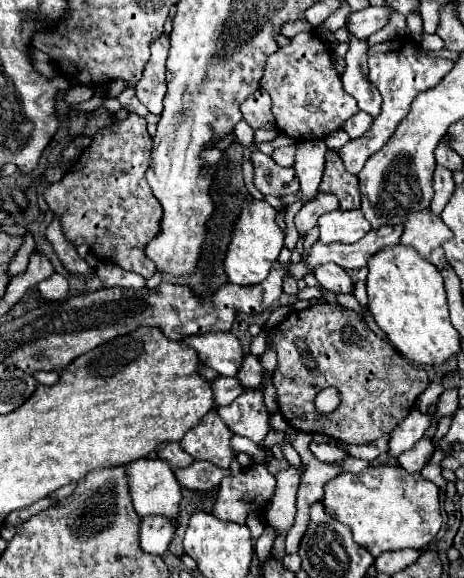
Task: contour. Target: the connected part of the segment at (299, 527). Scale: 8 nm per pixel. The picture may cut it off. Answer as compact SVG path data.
M295 432L295 440L293 440L293 446L295 446L295 450L299 452L299 456L301 456L301 462L305 464L305 474L303 474L303 478L301 478L301 484L299 484L299 492L297 492L297 516L295 516L295 524L293 524L293 528L289 530L289 534L287 534L287 552L289 554L293 554L293 552L297 552L297 548L299 548L299 542L301 542L301 538L303 538L303 534L305 534L305 526L309 524L309 506L313 504L313 502L317 502L317 500L321 500L323 498L323 486L331 480L331 478L335 478L341 470L347 470L347 472L353 472L353 474L357 474L357 472L361 472L361 470L365 470L365 468L369 468L371 466L371 462L369 460L359 460L359 458L353 458L353 456L345 456L343 460L339 460L339 462L333 462L333 464L327 464L327 462L319 462L311 452L309 452L309 443L312 441L312 434L307 432Z

